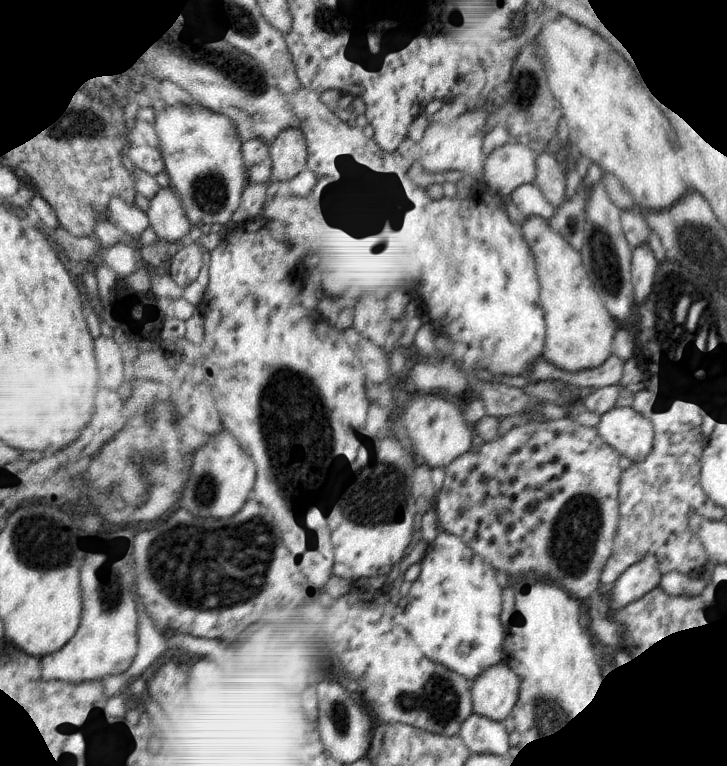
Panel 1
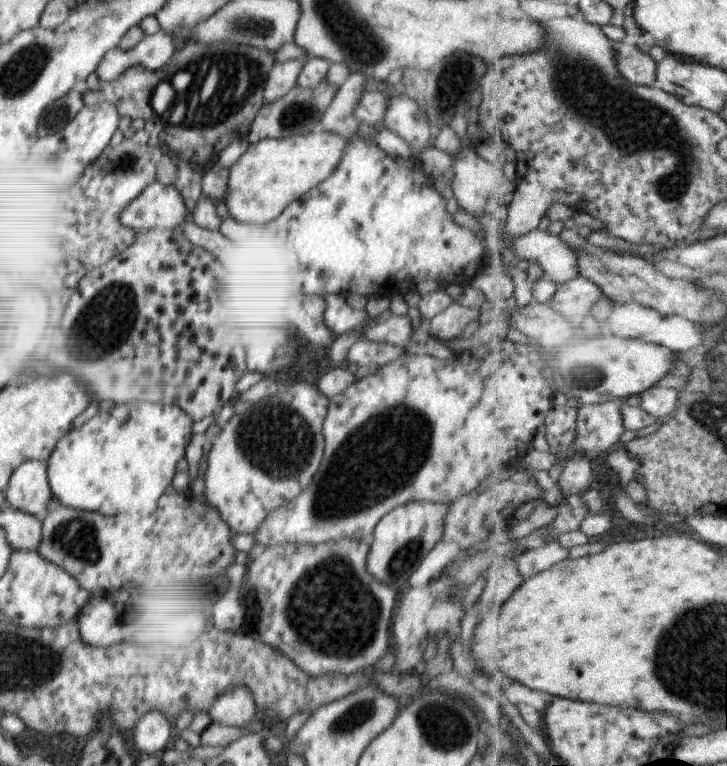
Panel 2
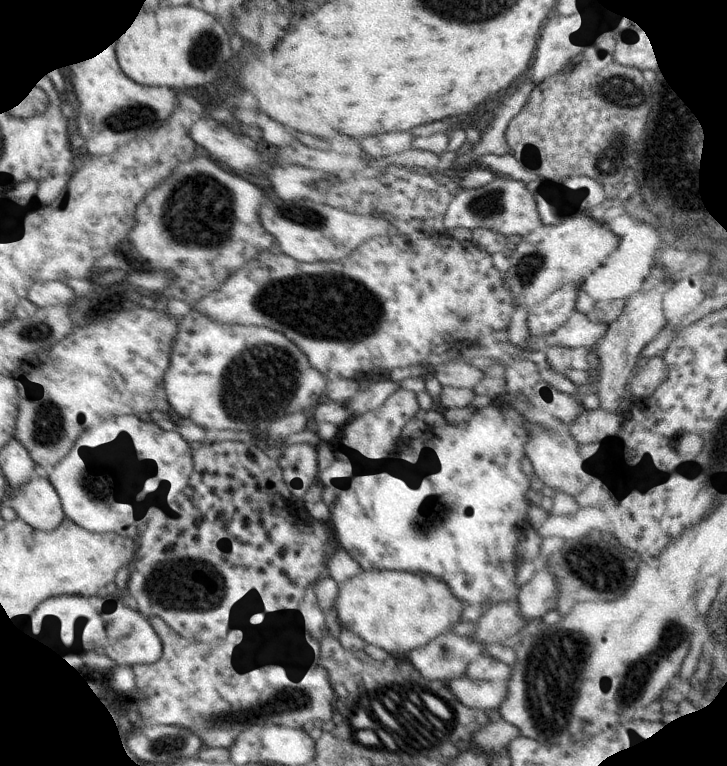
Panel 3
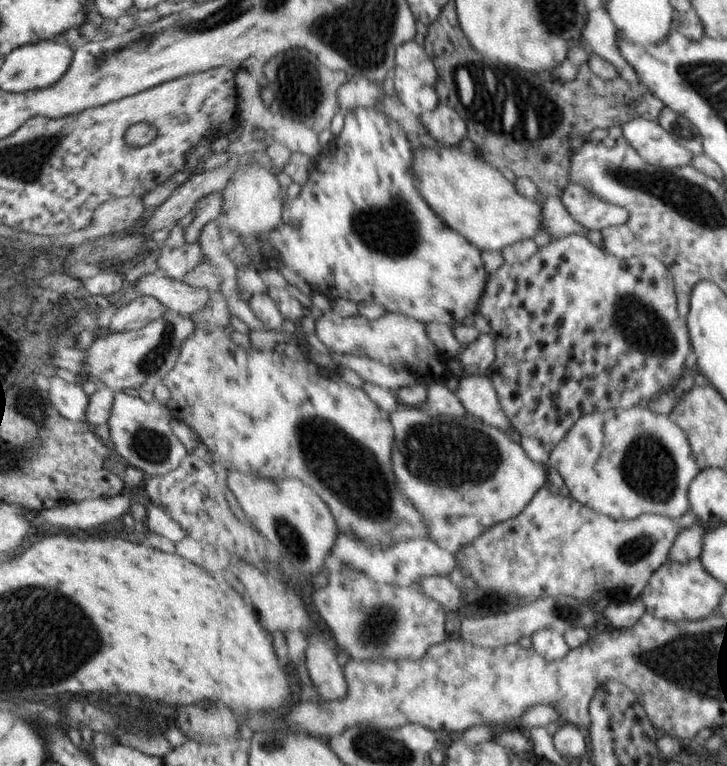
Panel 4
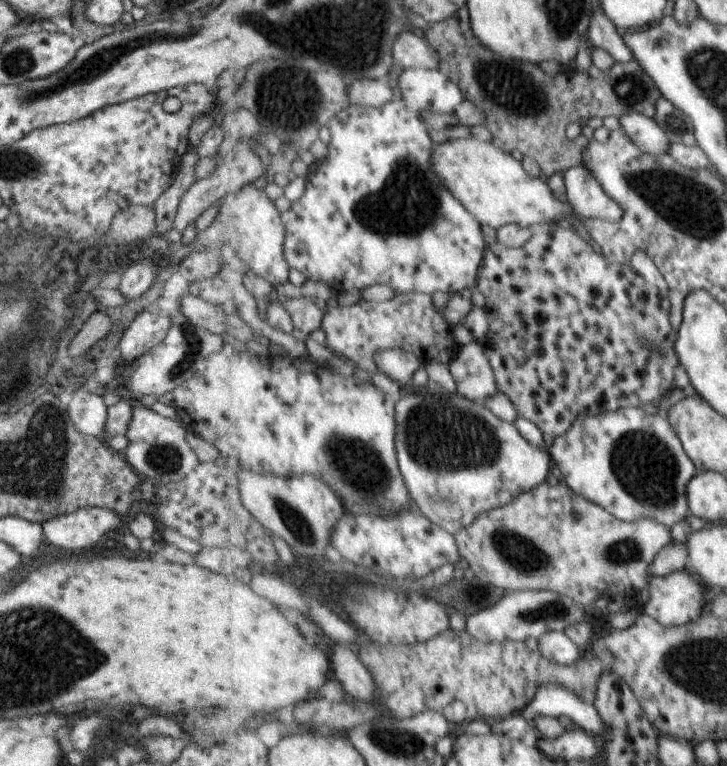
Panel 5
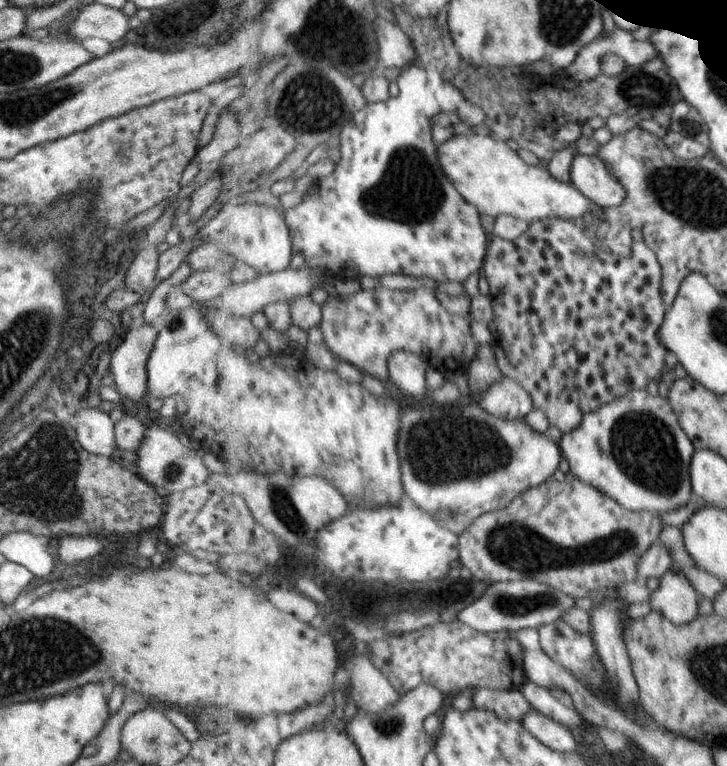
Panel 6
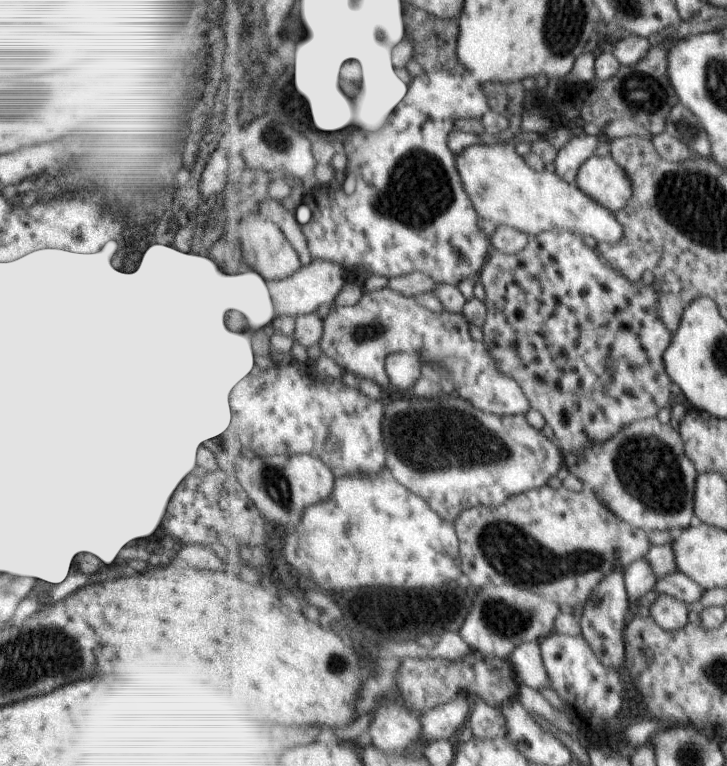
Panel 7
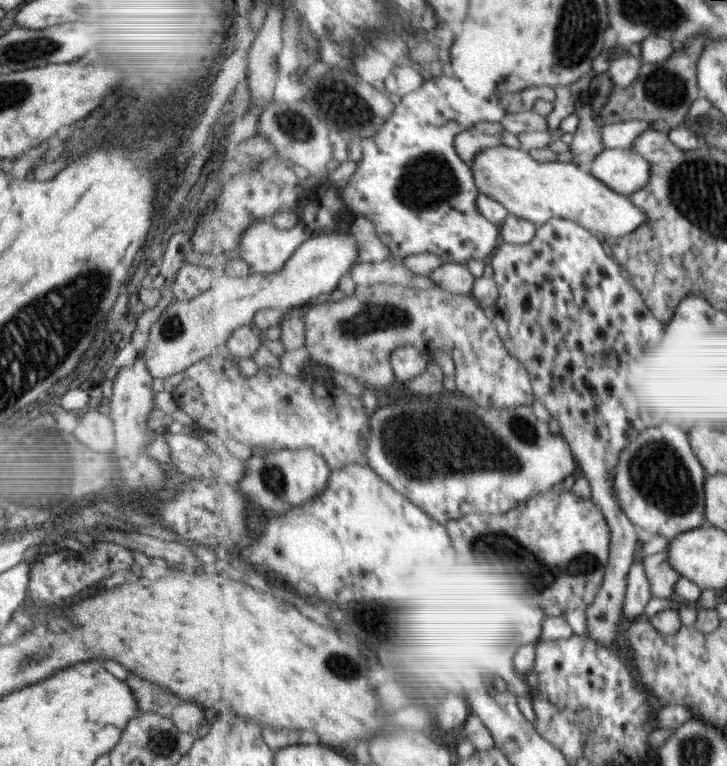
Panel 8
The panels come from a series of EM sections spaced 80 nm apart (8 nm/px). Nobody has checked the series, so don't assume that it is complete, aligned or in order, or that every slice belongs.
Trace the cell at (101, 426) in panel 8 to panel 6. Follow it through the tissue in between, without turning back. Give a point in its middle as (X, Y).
(95, 431)

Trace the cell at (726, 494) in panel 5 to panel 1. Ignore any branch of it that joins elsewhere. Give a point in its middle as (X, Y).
(496, 693)

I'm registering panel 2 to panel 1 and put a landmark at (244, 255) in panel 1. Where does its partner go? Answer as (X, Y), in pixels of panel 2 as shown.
(529, 379)

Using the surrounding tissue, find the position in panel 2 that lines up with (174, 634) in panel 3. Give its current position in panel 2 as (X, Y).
(61, 296)

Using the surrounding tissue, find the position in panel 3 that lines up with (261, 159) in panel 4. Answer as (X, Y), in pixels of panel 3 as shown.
(573, 484)

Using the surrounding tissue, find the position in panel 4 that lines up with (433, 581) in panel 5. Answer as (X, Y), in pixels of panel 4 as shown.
(425, 592)

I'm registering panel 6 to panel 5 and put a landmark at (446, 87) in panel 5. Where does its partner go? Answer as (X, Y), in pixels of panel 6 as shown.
(434, 83)

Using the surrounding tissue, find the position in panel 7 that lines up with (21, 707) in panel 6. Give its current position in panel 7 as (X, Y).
(12, 715)

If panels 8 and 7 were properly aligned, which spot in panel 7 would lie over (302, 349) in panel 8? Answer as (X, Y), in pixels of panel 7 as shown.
(316, 355)

